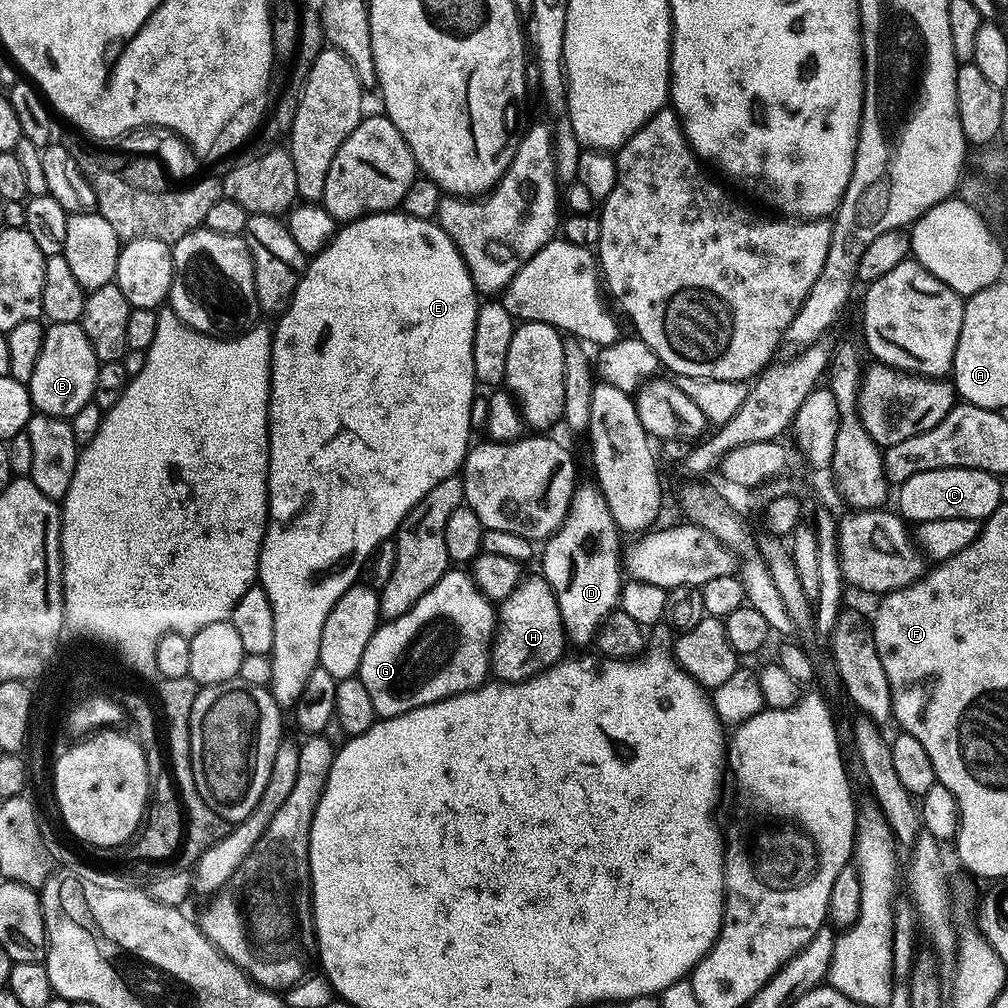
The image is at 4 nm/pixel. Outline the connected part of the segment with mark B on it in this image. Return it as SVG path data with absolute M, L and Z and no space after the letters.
M49 323L44 330L42 354L30 378L27 389L33 409L47 416L71 418L93 403L101 361L97 360L90 338L83 327L75 324Z

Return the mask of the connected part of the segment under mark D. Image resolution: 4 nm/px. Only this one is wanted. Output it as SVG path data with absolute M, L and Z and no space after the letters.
M577 483L576 493L572 496L572 509L563 527L543 545L544 548L544 573L543 579L552 588L556 596L558 610L562 614L562 626L567 643L588 644L597 639L598 633L603 628L605 621L617 611L620 602L620 589L622 579L622 533L617 528L614 518L610 514L610 506L606 498L600 493L595 483Z

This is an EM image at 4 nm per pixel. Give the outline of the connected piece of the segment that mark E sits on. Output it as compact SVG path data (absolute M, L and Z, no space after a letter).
M393 210L390 212L373 212L370 216L361 216L359 220L347 221L343 226L337 227L335 236L326 245L326 247L316 253L307 261L304 276L298 282L298 286L294 290L294 298L288 304L288 309L279 317L280 320L274 324L274 335L272 337L272 393L270 394L270 402L268 403L268 449L271 458L268 463L269 468L269 523L265 532L265 539L261 549L260 556L260 575L258 577L259 587L266 590L266 594L270 598L270 604L275 612L275 640L274 646L270 653L274 661L274 677L270 686L272 697L276 699L276 703L281 709L288 710L295 705L296 700L302 694L302 686L306 686L306 678L310 678L311 672L315 668L320 667L320 647L322 646L322 628L326 626L326 618L336 603L340 601L342 596L352 588L352 585L361 579L362 573L365 571L366 565L372 558L373 552L380 547L381 544L391 541L399 532L401 524L407 519L409 512L417 507L420 499L426 494L430 494L430 490L434 490L434 486L438 486L439 480L445 480L451 476L457 475L458 469L461 467L462 458L468 455L470 441L468 435L473 435L474 429L471 426L471 408L473 401L477 399L478 381L474 374L474 324L476 315L481 306L478 297L478 289L472 280L471 273L468 272L468 266L460 252L456 249L454 242L446 233L440 229L439 223L432 220L423 220L417 216L410 216L403 210Z

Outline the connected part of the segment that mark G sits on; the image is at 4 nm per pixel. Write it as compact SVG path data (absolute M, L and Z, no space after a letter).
M449 570L406 614L381 623L362 654L358 678L374 701L377 717L401 716L416 708L426 707L453 697L474 693L485 683L494 660L494 641L498 636L498 612L484 589L464 570Z

